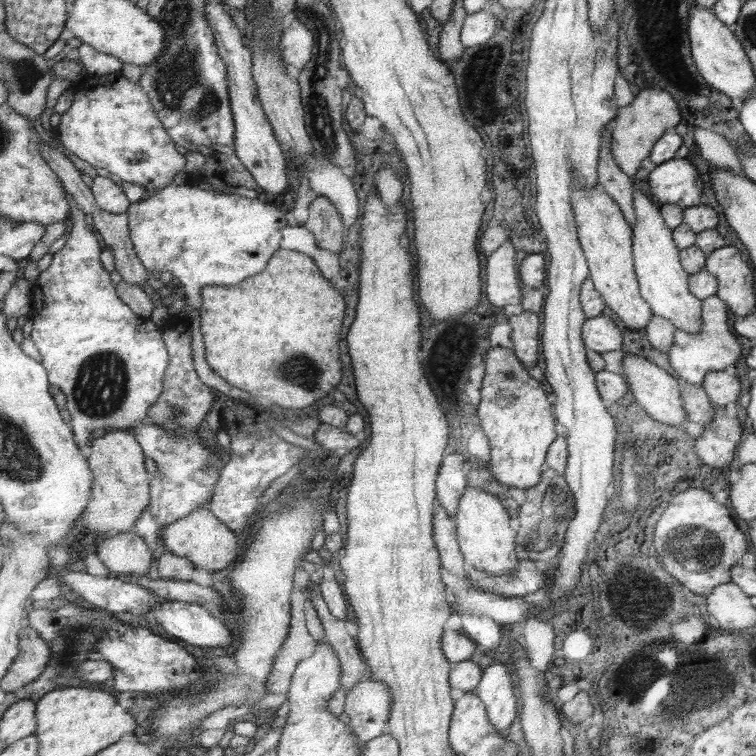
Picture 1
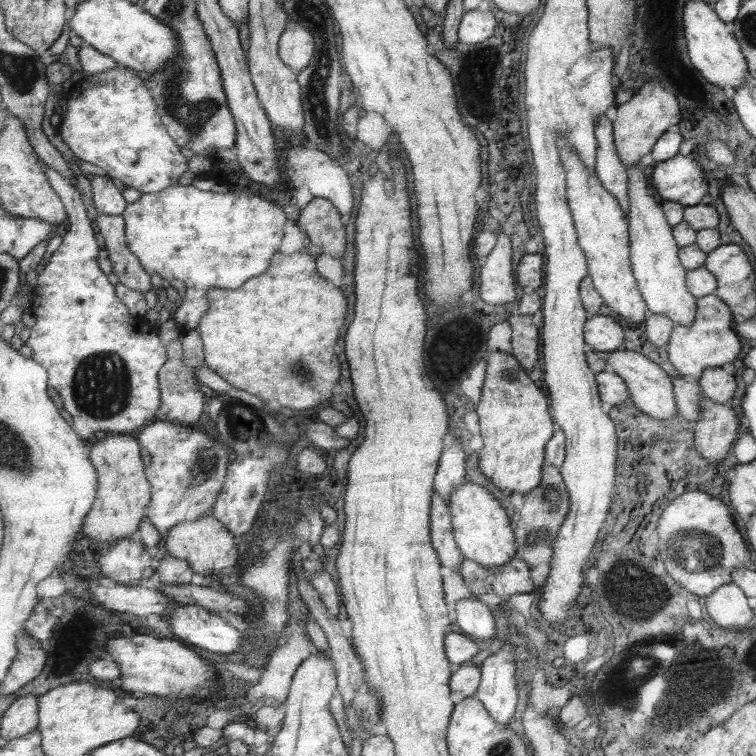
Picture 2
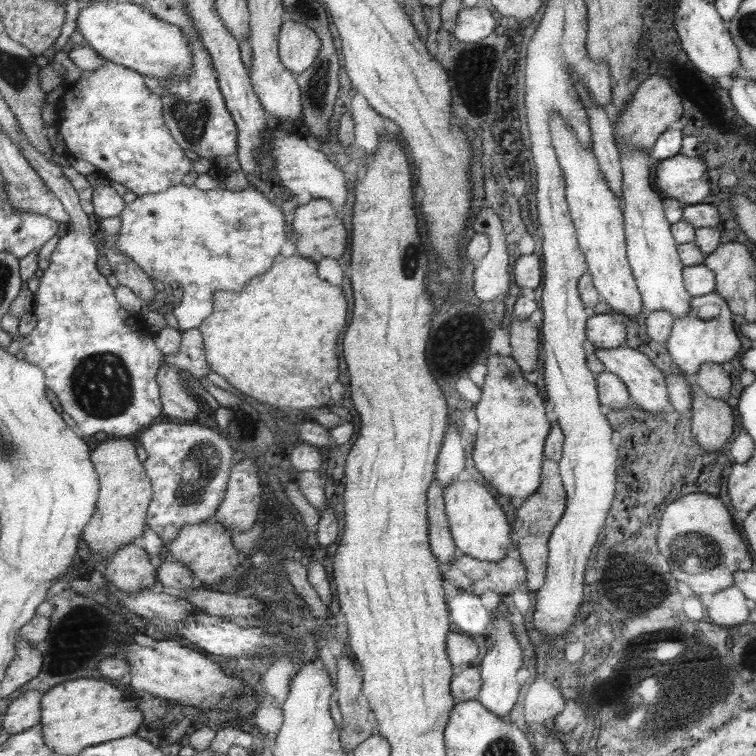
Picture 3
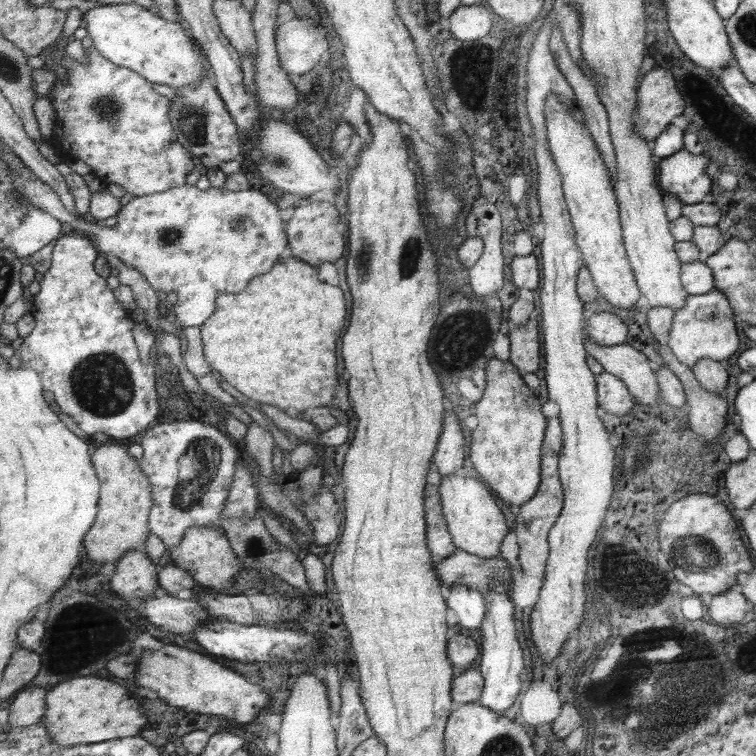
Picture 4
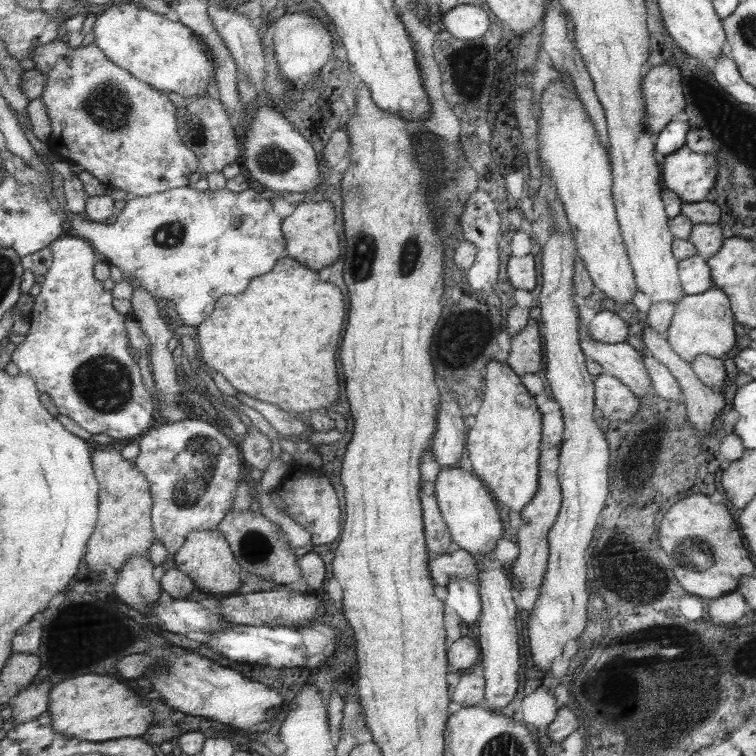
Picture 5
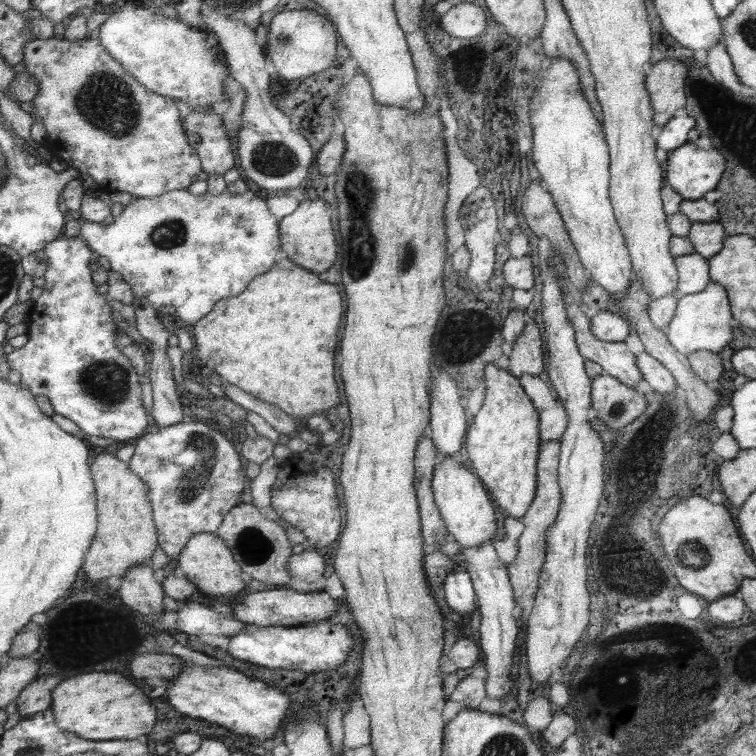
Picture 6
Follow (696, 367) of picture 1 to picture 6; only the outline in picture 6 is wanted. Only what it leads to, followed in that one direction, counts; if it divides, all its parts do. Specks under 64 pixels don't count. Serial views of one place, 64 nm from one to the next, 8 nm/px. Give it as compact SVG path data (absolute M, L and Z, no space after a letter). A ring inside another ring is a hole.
M709 282L707 288L697 294L679 296L675 316L663 328L667 342L671 342L671 346L675 346L675 350L683 356L691 356L695 352L721 352L723 346L731 340L731 324L735 324L731 318L733 314L729 314L729 306L727 290L715 282Z

